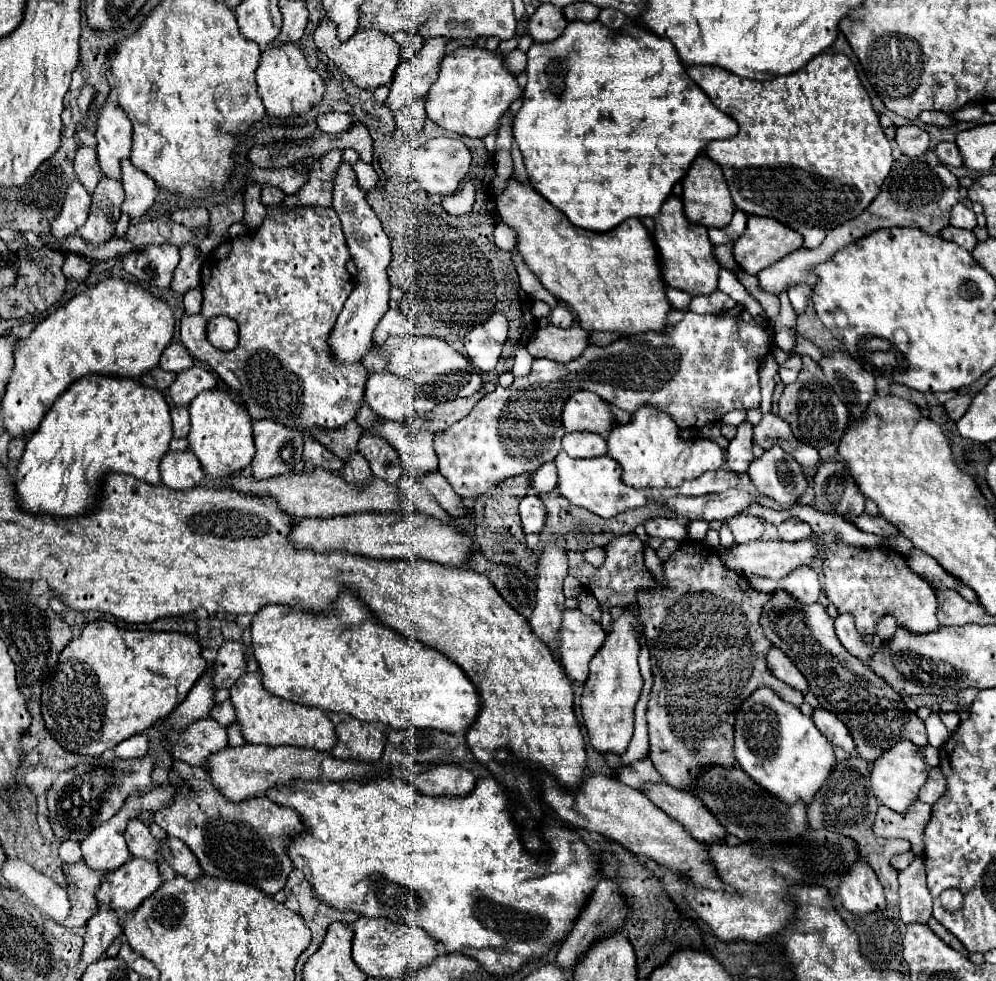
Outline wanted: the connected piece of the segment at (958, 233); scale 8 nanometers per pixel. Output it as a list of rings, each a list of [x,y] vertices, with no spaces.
[[[945,227],[941,233],[939,233],[943,239],[947,241],[953,241],[957,245],[961,245],[963,249],[967,251],[973,251],[973,247],[977,245],[977,237],[973,235],[973,231],[967,231],[967,229],[959,229],[959,227]]]

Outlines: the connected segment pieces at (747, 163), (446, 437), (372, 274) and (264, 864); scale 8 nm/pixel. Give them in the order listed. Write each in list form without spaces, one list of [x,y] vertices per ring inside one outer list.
[[[821,53],[803,69],[771,81],[741,79],[715,65],[689,65],[687,73],[707,93],[715,107],[739,123],[737,137],[729,141],[711,141],[705,147],[707,157],[721,165],[737,209],[749,215],[773,217],[799,231],[805,239],[805,247],[817,247],[829,229],[861,215],[877,197],[893,165],[891,145],[857,77],[855,65],[847,55]]]
[[[707,313],[707,315],[687,315],[681,323],[667,327],[665,335],[633,335],[613,341],[611,345],[593,345],[583,353],[583,357],[567,363],[551,359],[535,359],[533,369],[527,377],[515,379],[507,389],[497,385],[495,391],[487,393],[473,411],[451,425],[445,431],[435,433],[435,451],[439,457],[439,473],[451,483],[457,495],[473,499],[487,493],[493,483],[507,477],[533,473],[545,461],[551,461],[561,451],[561,439],[565,429],[561,429],[559,413],[561,403],[575,389],[591,389],[601,399],[625,409],[627,413],[637,411],[639,405],[651,403],[673,417],[679,427],[705,427],[707,423],[717,423],[721,417],[733,409],[753,409],[761,403],[759,393],[759,367],[769,355],[773,345],[773,331],[755,319],[743,321],[741,315],[727,313]]]
[[[341,165],[337,169],[335,189],[333,189],[333,209],[341,219],[349,253],[357,265],[357,277],[355,277],[355,289],[345,301],[345,307],[329,337],[329,349],[335,361],[351,365],[351,363],[361,363],[363,357],[369,353],[373,343],[373,331],[379,325],[383,313],[389,309],[389,279],[385,269],[391,261],[391,243],[389,237],[383,233],[377,215],[371,211],[369,203],[365,201],[365,193],[359,189],[351,165]]]
[[[189,779],[189,781],[185,781],[179,787],[179,793],[173,797],[171,805],[167,805],[159,811],[153,811],[153,821],[163,831],[167,831],[167,835],[181,839],[191,849],[191,853],[197,857],[205,875],[255,885],[257,889],[265,891],[267,895],[275,895],[279,889],[285,887],[287,875],[293,869],[293,863],[287,857],[285,849],[295,835],[303,833],[303,823],[301,823],[297,811],[293,811],[289,807],[281,807],[277,803],[271,803],[265,795],[251,797],[251,799],[241,801],[241,803],[227,801],[211,785],[209,779]]]

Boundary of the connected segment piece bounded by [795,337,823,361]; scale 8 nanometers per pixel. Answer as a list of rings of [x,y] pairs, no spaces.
[[[799,337],[797,345],[795,345],[795,353],[799,353],[799,355],[811,355],[815,361],[819,361],[819,357],[823,355],[821,349],[819,349],[817,345],[813,345],[813,343],[811,343],[809,339],[805,339],[805,337]]]

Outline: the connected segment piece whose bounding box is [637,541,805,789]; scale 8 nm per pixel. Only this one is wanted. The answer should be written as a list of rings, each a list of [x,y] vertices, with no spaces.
[[[693,541],[681,543],[677,551],[663,563],[663,577],[667,585],[655,581],[655,585],[659,587],[637,591],[637,603],[645,627],[645,641],[651,651],[651,673],[653,673],[653,687],[647,705],[649,743],[651,743],[649,759],[663,775],[665,783],[679,789],[687,789],[691,787],[691,781],[695,781],[695,773],[701,773],[707,765],[715,765],[715,763],[723,767],[735,765],[735,755],[733,755],[735,713],[739,711],[739,705],[755,691],[755,687],[771,685],[771,689],[783,695],[785,701],[797,707],[801,707],[805,699],[801,691],[779,681],[767,669],[765,657],[767,651],[771,649],[771,641],[767,641],[763,629],[759,627],[759,615],[769,597],[767,593],[755,591],[741,573],[725,567],[725,563],[719,559],[719,553]]]

